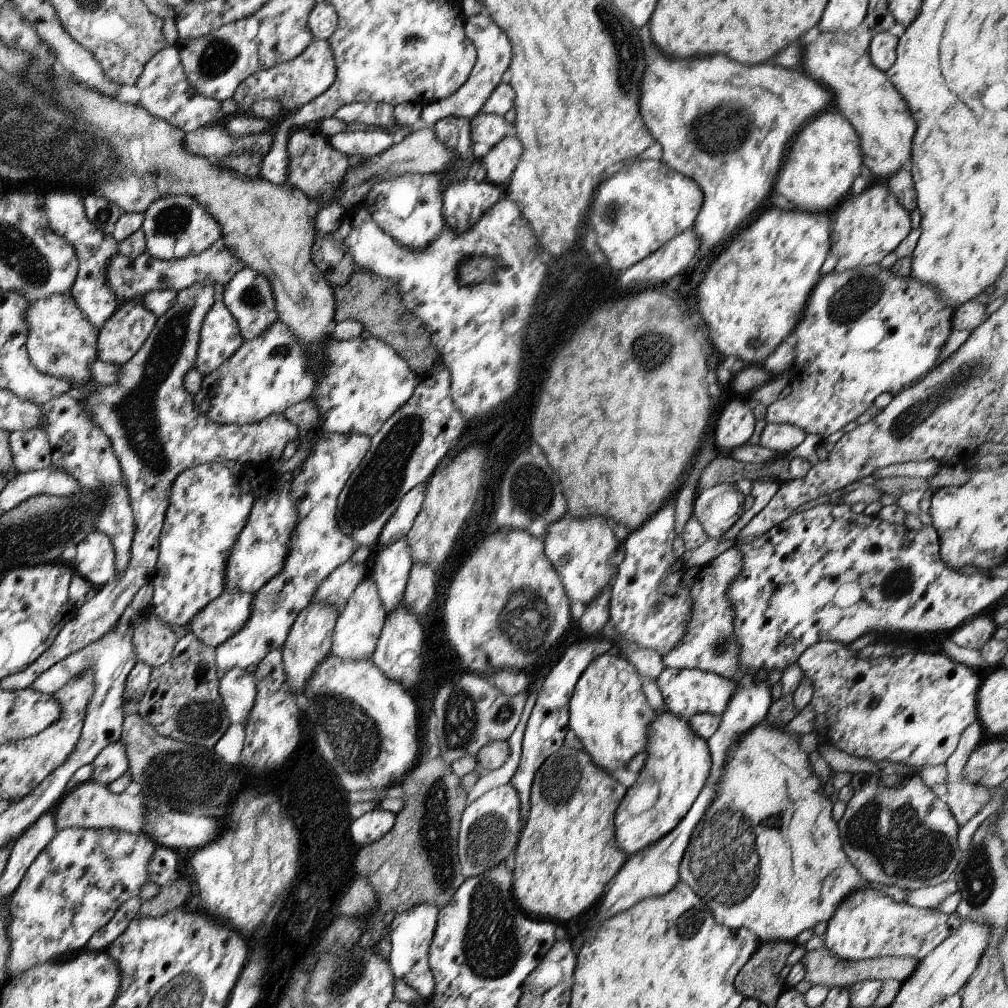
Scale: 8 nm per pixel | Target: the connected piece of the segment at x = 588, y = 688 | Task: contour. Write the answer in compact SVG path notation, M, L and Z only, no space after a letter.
M617 650L596 655L580 675L570 697L569 728L572 728L576 737L582 741L583 750L588 752L593 763L609 773L621 767L626 768L627 762L635 757L636 753L644 752L649 739L647 730L654 717L655 712L646 700L639 672L622 652Z

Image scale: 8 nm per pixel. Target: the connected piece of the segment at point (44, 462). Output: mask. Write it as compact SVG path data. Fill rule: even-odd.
M44 429L11 432L9 446L18 474L47 469L53 464L53 448Z

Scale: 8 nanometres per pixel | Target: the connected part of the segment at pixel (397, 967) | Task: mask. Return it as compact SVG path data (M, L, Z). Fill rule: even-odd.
M417 904L404 912L398 913L389 924L391 953L389 965L393 975L416 989L425 999L433 995L436 986L435 978L430 968L428 953L436 930L439 908L433 904Z

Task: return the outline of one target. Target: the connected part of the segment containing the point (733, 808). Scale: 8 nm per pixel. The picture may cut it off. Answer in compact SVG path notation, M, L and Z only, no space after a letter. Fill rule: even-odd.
M780 718L780 724L773 725L769 720L762 719L754 728L738 739L735 749L727 756L727 761L723 766L723 773L717 780L714 798L708 806L702 821L694 829L693 838L685 848L679 866L679 880L686 882L700 898L706 902L708 908L713 912L715 919L731 929L746 927L756 933L760 944L770 941L792 941L803 930L814 928L818 922L828 922L837 909L837 906L852 892L860 887L874 887L865 881L860 871L850 862L848 855L844 852L842 839L839 835L837 822L833 819L833 804L830 796L824 794L824 786L820 777L813 771L808 753L801 748L799 743L800 733L792 733L787 728L788 721Z

